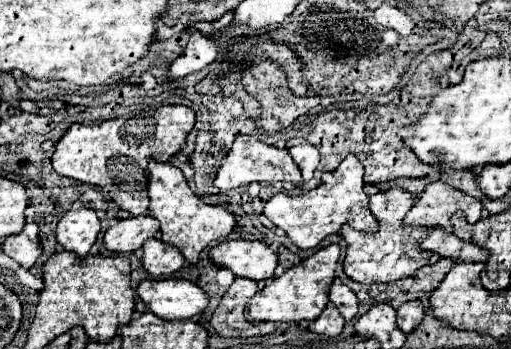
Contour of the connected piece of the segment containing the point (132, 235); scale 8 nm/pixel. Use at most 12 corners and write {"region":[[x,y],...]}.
{"region":[[152,216],[116,220],[104,234],[110,252],[136,252],[160,230]]}

